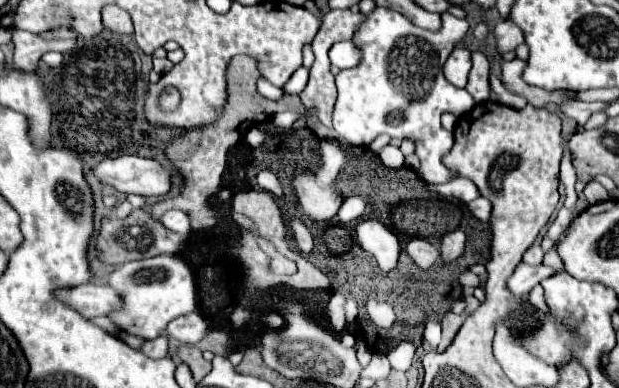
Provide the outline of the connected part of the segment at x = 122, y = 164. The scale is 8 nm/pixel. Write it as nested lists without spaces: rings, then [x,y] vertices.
[[[139,156],[105,158],[93,166],[93,174],[105,186],[123,194],[161,196],[169,192],[169,174],[157,160]]]

